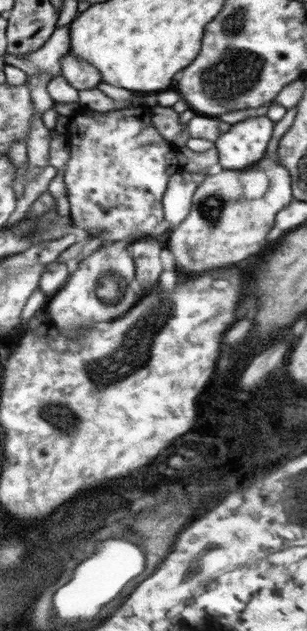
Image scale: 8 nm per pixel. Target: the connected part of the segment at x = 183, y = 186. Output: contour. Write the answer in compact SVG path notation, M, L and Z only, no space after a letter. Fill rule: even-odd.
M180 172L170 175L168 187L163 196L163 213L168 221L168 232L184 221L192 207L192 198L197 191L196 181L189 172Z

